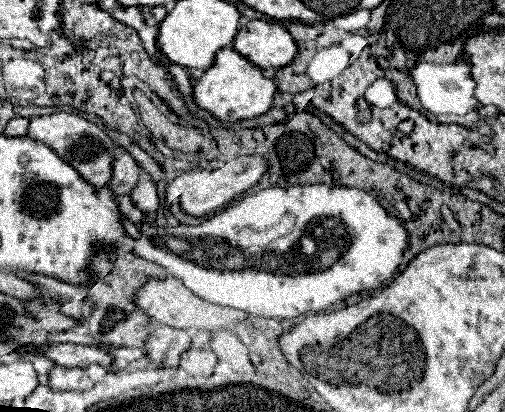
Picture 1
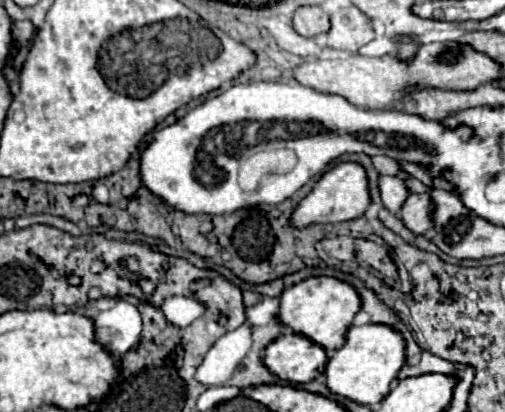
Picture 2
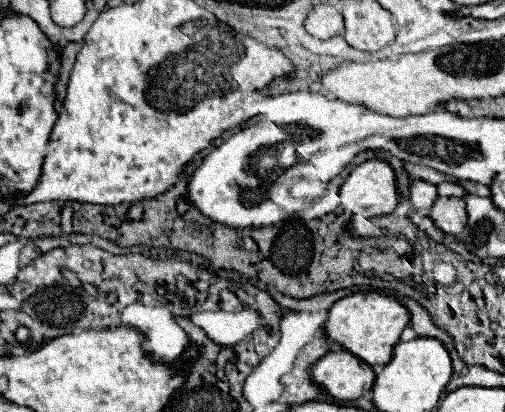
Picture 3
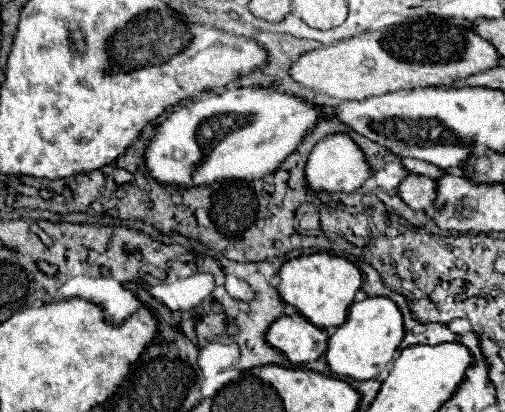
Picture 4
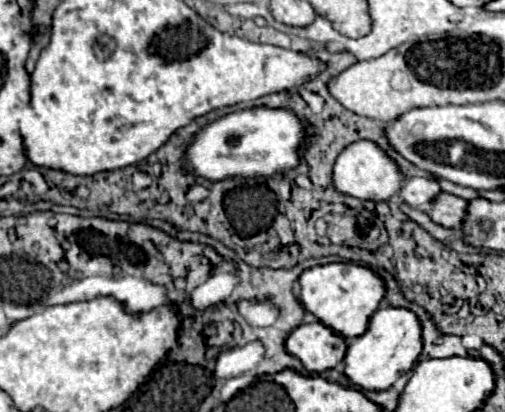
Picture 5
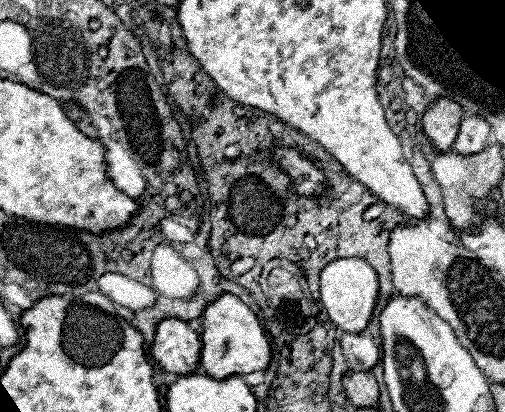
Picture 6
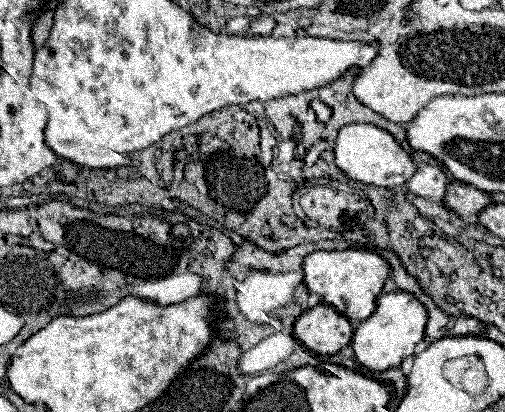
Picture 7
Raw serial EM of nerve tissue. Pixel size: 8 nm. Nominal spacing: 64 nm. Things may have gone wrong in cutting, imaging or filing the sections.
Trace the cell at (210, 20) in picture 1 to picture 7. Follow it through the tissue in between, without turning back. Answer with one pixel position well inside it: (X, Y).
(389, 336)

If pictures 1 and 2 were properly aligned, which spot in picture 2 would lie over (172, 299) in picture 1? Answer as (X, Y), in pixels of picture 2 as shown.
(351, 81)

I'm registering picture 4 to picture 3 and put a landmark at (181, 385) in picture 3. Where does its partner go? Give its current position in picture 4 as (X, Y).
(129, 358)

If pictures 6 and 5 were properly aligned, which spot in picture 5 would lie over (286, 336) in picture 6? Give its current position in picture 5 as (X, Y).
(375, 244)

